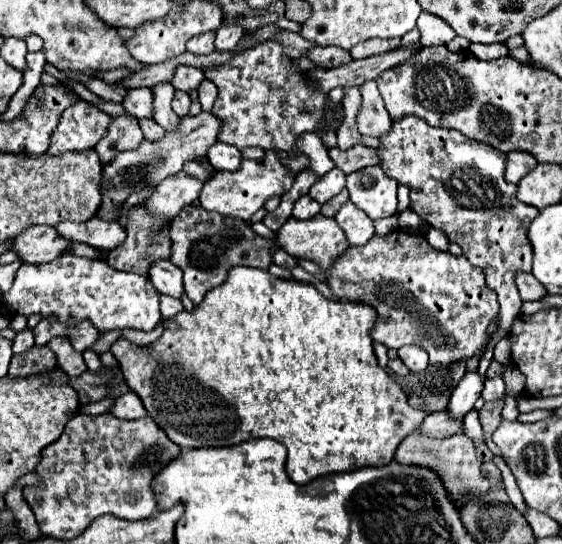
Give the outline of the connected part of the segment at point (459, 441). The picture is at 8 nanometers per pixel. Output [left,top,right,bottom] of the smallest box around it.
[393,430,491,510]

